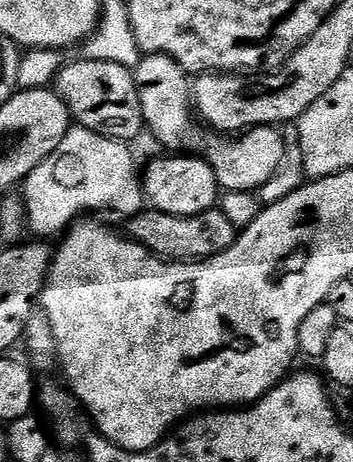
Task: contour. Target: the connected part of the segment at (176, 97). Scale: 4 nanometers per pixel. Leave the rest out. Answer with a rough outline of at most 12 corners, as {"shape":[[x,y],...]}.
{"shape":[[165,54],[134,69],[147,133],[212,166],[221,191],[259,191],[284,135],[229,140],[194,120],[190,75]]}

